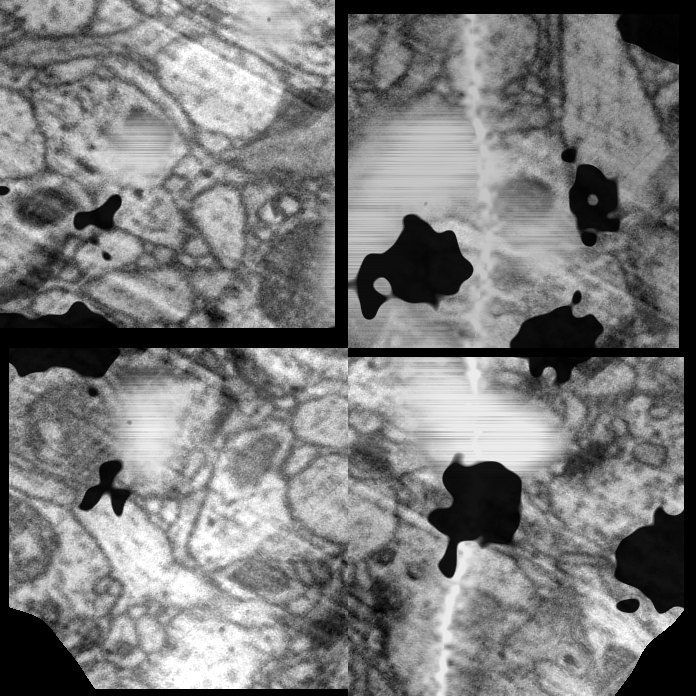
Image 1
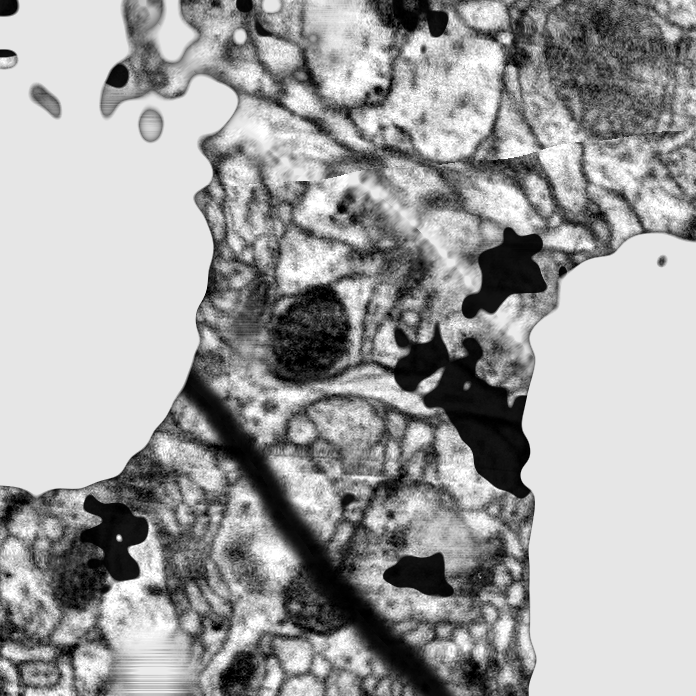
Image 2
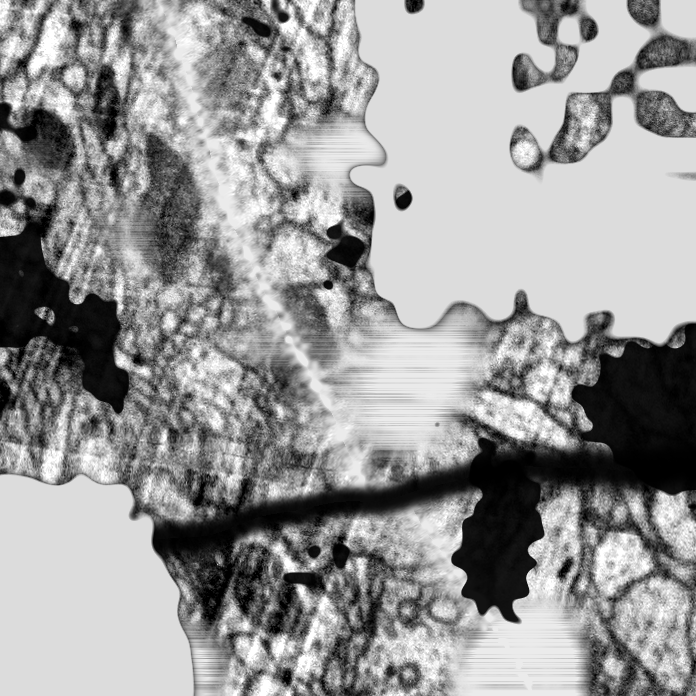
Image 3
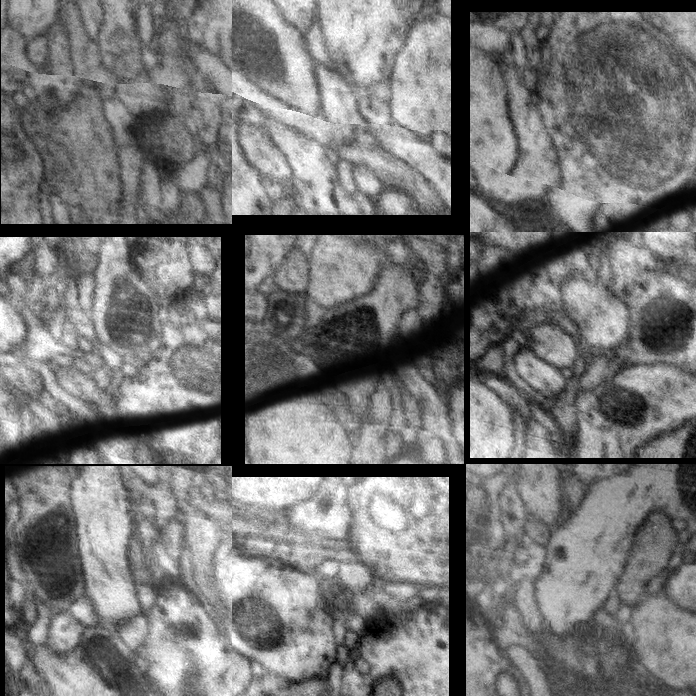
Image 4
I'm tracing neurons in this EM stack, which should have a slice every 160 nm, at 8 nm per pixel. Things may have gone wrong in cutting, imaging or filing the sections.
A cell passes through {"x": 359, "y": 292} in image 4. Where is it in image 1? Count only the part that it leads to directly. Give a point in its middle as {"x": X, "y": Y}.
{"x": 164, "y": 293}

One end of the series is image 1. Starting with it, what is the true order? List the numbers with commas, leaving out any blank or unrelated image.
1, 4, 2, 3

